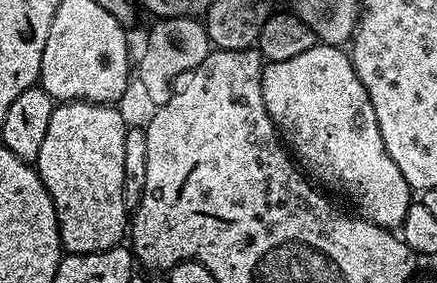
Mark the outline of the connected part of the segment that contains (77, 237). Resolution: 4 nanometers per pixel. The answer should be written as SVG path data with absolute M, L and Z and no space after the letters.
M62 102L53 109L50 124L46 124L46 136L42 139L42 148L34 165L46 192L50 192L52 197L60 244L69 254L93 254L119 246L125 241L130 226L130 212L122 200L122 163L129 127L116 109L112 104Z

